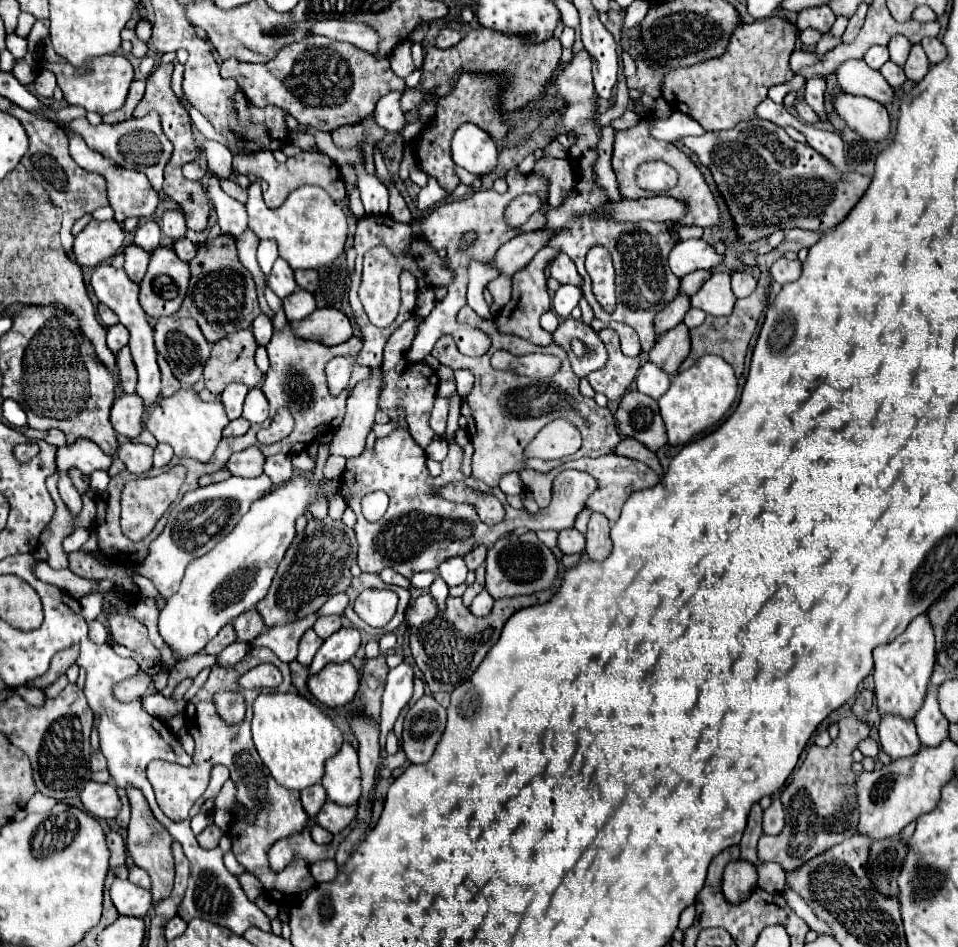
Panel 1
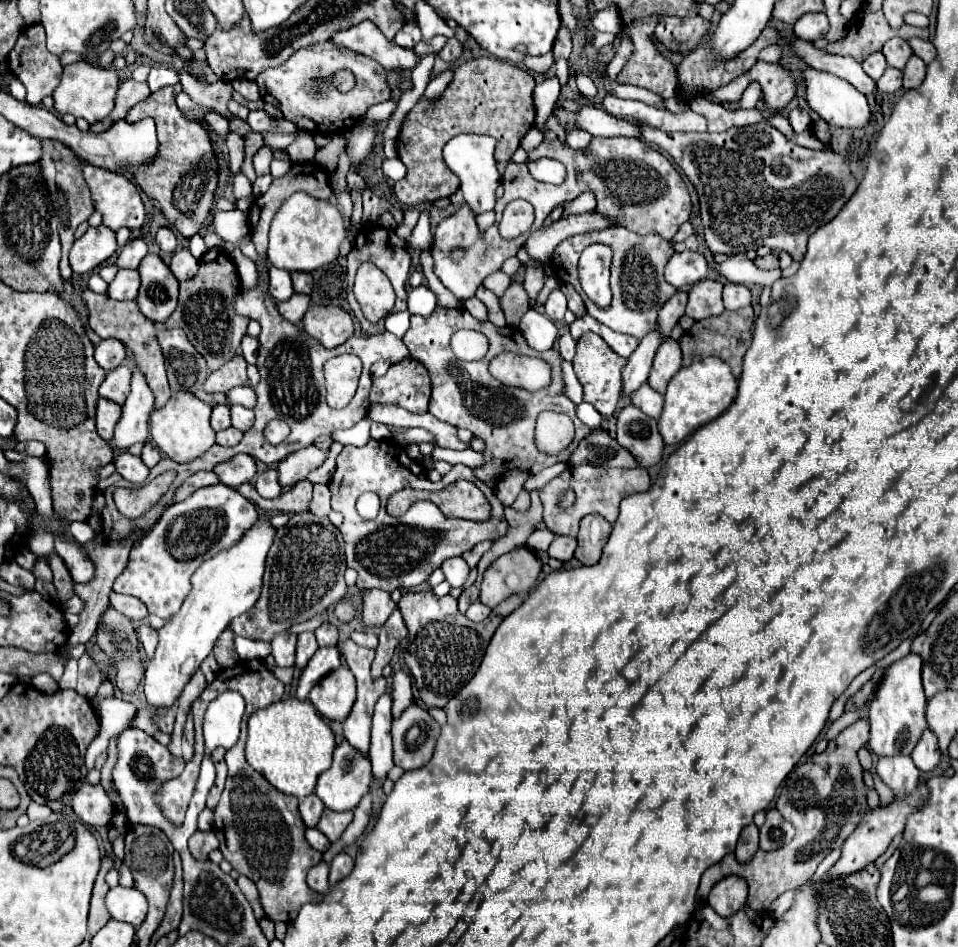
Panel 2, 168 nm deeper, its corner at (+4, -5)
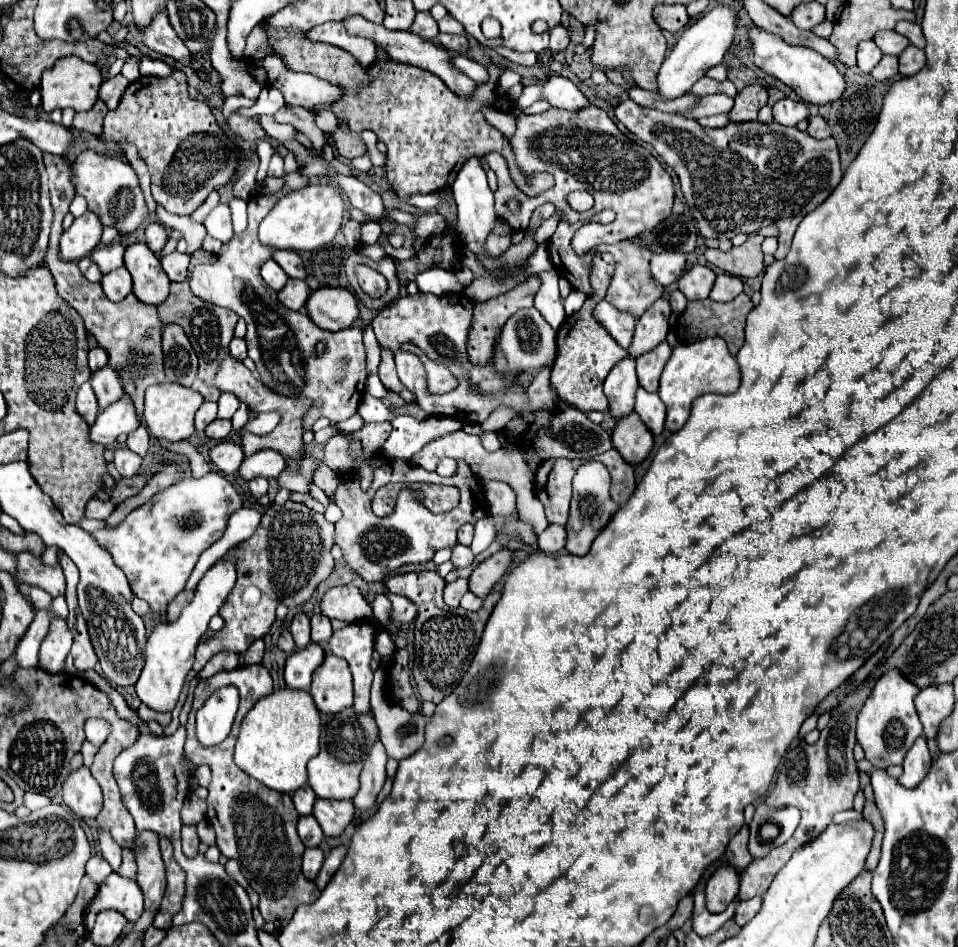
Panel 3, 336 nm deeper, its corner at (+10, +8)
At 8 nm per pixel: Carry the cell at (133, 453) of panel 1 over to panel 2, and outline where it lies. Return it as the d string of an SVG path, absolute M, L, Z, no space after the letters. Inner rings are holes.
M123 451L115 459L115 467L117 467L117 473L121 473L121 477L127 479L127 481L131 481L131 483L143 483L147 479L147 475L149 475L149 469L141 461L141 457L131 455L127 451Z

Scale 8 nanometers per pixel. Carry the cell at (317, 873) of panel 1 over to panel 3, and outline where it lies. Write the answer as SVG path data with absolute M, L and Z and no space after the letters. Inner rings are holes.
M307 848L305 854L303 854L303 874L309 878L309 880L315 880L321 866L323 866L323 852L321 848Z

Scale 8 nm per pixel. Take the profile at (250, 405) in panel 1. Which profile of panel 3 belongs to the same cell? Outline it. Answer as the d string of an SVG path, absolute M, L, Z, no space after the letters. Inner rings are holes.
M223 392L219 398L219 414L217 418L231 418L239 408L239 400L235 394L227 394Z

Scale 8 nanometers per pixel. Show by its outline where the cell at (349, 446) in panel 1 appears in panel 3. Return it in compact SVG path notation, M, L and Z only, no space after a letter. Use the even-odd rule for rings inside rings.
M261 450L255 452L253 456L245 458L243 464L239 466L237 474L243 480L253 480L253 478L277 478L285 470L285 458L279 452L273 450Z

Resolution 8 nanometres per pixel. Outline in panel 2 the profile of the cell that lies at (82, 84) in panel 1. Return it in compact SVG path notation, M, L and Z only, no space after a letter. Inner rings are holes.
M77 61L77 63L63 67L61 83L53 91L55 109L61 115L71 113L75 117L83 117L93 125L101 119L105 119L113 111L115 99L117 99L117 89L119 89L119 77L117 77L115 69L103 69L103 67L95 67L87 61Z

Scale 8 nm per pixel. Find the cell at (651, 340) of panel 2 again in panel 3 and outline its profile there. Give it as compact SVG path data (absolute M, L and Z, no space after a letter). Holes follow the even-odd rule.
M623 358L605 378L605 396L609 400L609 414L619 420L633 412L635 390L639 388L635 374L635 360Z

